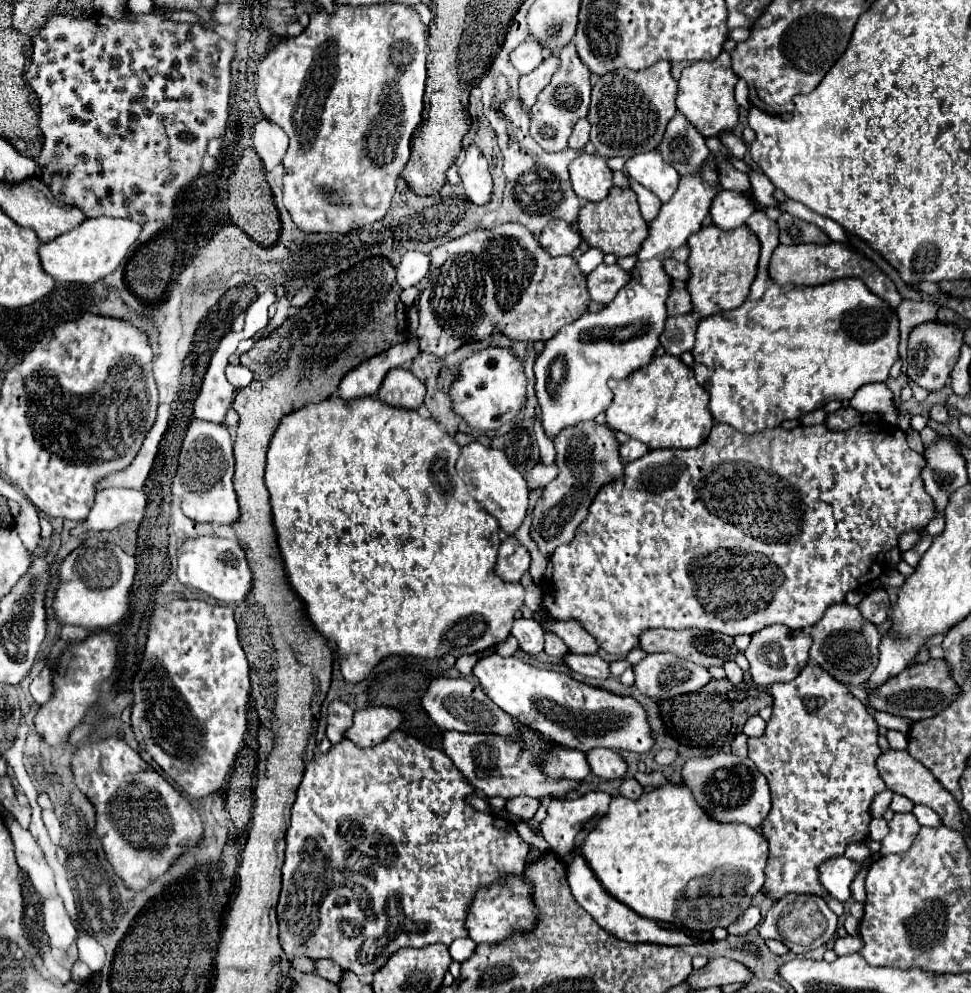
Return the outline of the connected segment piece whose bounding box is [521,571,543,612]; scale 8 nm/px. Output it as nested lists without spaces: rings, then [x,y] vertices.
[[[528,571],[521,578],[521,584],[525,587],[527,593],[524,604],[533,612],[539,610],[542,605],[543,592],[532,583],[532,578]]]

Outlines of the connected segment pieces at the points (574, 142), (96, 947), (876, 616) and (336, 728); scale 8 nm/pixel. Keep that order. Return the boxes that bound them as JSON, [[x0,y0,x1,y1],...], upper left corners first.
[[569,119,589,149],[77,933,105,973],[857,589,891,625],[327,701,353,743]]

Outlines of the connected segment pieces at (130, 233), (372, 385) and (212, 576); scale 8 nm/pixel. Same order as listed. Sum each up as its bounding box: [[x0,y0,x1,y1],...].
[[39,217,143,283],[339,339,419,401],[177,535,251,605]]

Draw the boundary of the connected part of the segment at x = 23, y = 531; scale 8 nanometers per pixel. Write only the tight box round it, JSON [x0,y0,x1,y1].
[15,499,39,551]

